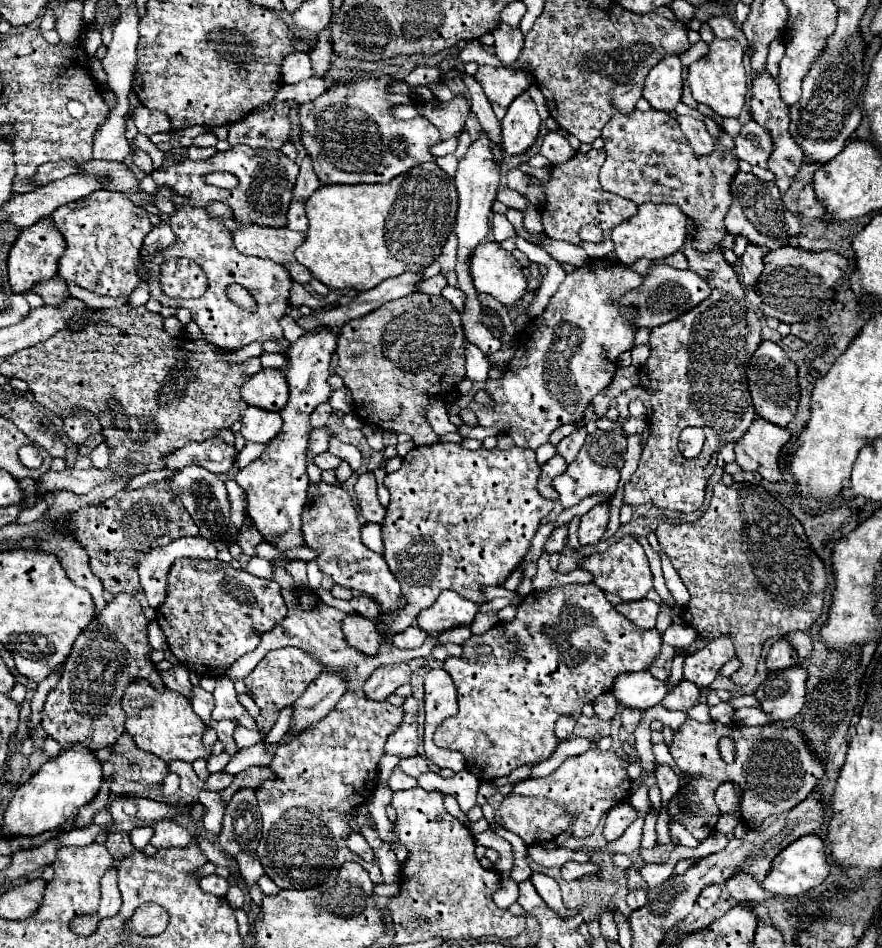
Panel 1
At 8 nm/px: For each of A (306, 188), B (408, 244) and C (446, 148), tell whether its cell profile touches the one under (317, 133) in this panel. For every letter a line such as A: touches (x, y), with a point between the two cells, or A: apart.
A: touches (313, 168)
B: touches (379, 183)
C: touches (432, 147)

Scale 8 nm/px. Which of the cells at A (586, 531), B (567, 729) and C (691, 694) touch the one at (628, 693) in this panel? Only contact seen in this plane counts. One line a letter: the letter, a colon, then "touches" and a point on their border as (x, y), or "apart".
A: apart
B: apart
C: touches (664, 696)

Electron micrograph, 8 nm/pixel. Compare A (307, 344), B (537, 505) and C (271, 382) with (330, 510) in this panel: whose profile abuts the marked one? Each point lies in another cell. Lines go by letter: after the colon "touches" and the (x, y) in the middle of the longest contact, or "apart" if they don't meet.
A: touches (301, 515)
B: touches (399, 583)
C: apart

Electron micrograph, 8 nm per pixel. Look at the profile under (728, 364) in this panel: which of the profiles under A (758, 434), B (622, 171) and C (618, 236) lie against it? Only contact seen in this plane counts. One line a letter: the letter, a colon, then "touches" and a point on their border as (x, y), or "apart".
A: touches (746, 430)
B: touches (701, 249)
C: touches (683, 241)

